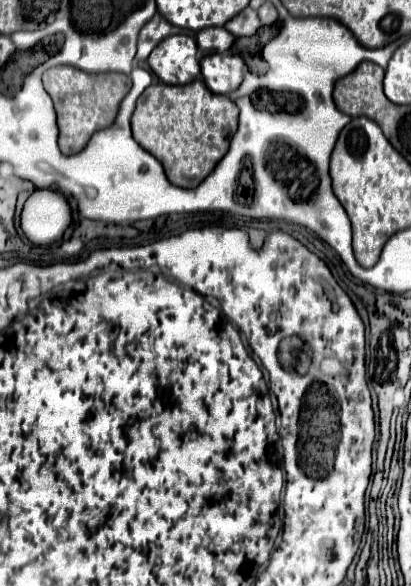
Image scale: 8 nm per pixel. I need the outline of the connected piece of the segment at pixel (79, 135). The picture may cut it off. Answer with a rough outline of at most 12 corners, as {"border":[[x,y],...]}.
{"border":[[58,65],[42,75],[64,155],[114,123],[132,81]]}

